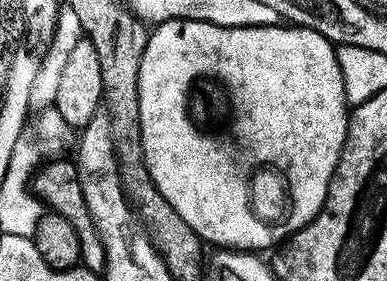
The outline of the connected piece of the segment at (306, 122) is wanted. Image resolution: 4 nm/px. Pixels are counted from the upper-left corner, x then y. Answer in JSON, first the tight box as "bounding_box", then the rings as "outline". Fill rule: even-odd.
{"bounding_box":[139,22,349,252],"outline":[[[164,22],[154,27],[153,33],[147,39],[145,56],[141,64],[141,76],[139,77],[139,103],[141,104],[141,128],[143,129],[143,157],[147,163],[148,170],[151,171],[151,179],[155,187],[162,192],[165,200],[197,232],[197,236],[202,238],[204,243],[215,245],[215,248],[226,248],[229,250],[238,250],[240,252],[264,252],[278,247],[287,241],[292,234],[298,230],[303,230],[310,224],[318,214],[323,211],[324,204],[327,203],[327,193],[331,187],[333,176],[339,167],[339,161],[343,155],[343,149],[347,143],[347,124],[349,121],[349,107],[347,104],[347,93],[345,92],[345,80],[339,67],[339,55],[336,47],[325,36],[321,36],[315,30],[300,28],[294,24],[282,24],[283,26],[250,26],[244,24],[241,26],[214,26],[204,22]]]}

